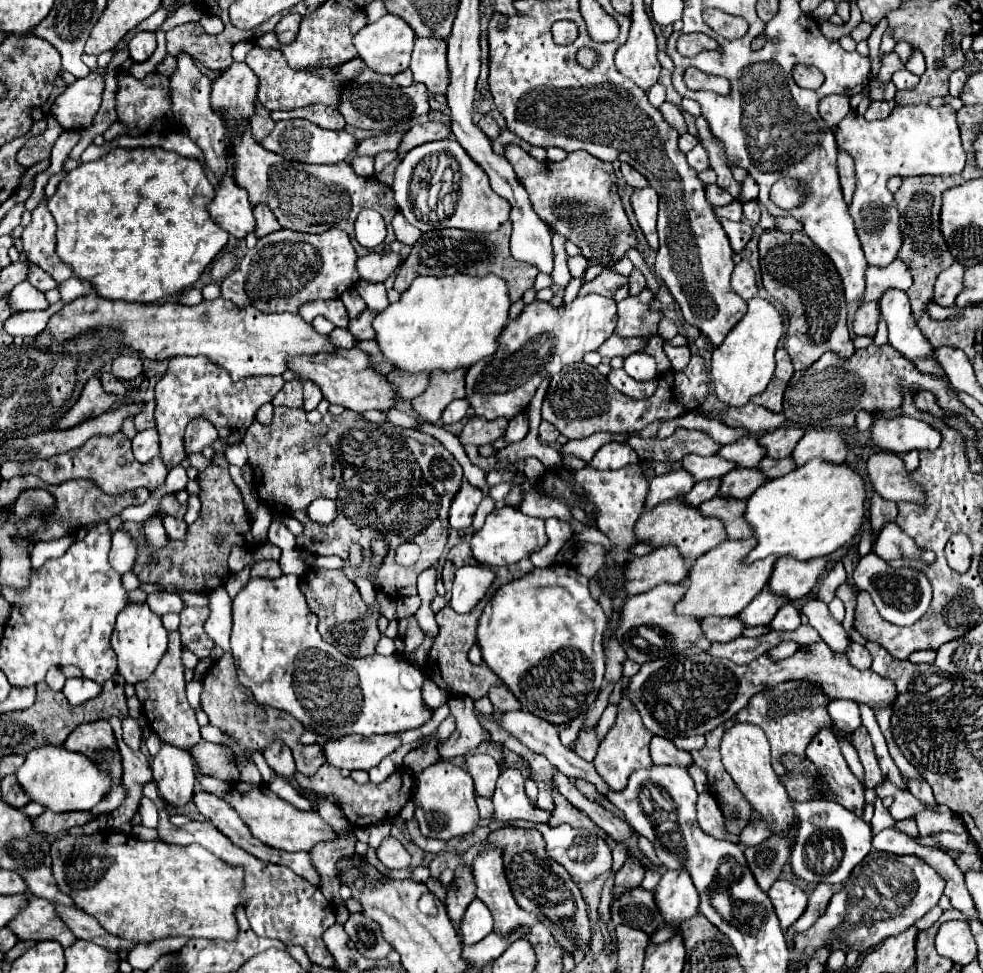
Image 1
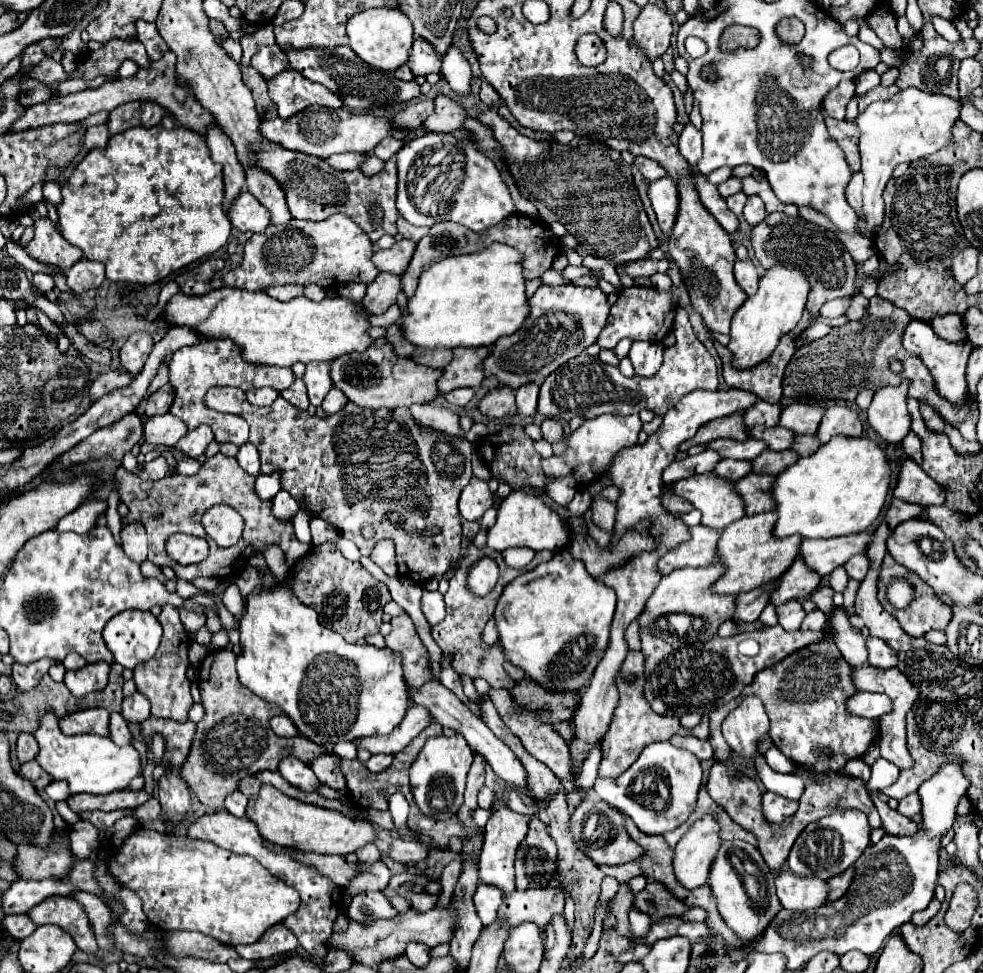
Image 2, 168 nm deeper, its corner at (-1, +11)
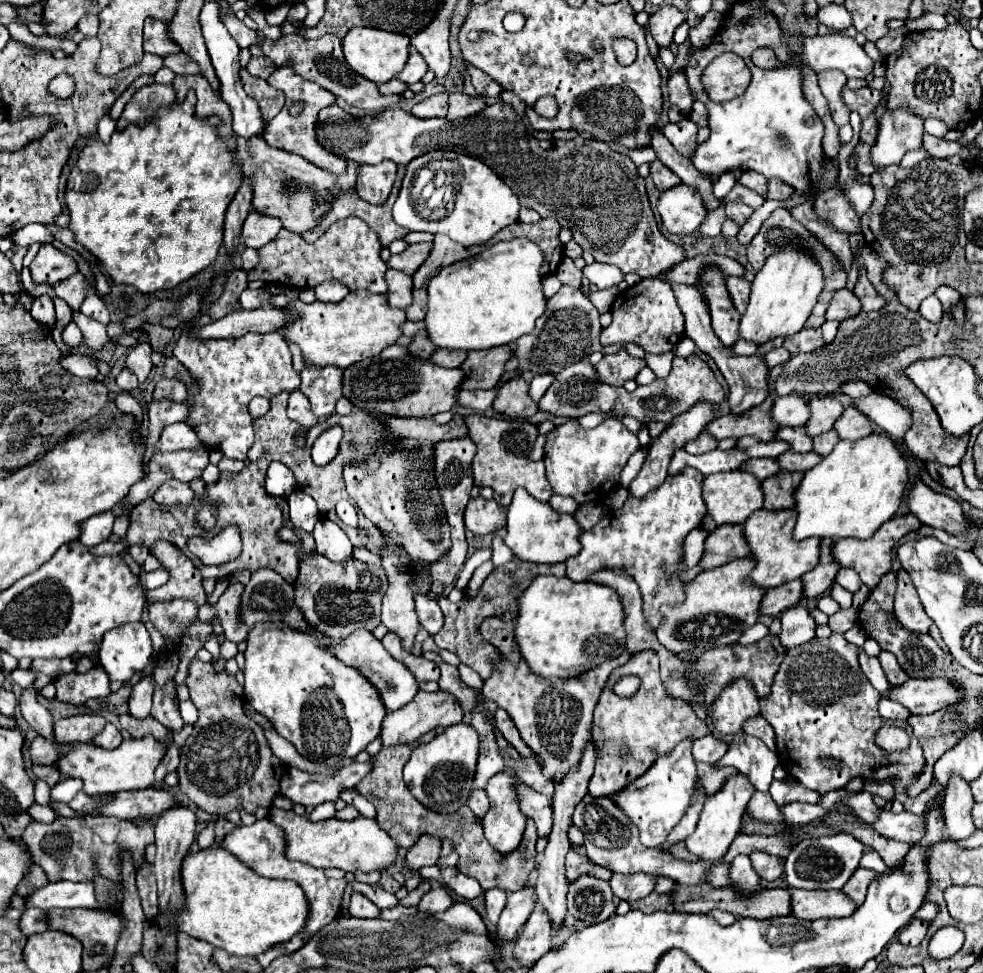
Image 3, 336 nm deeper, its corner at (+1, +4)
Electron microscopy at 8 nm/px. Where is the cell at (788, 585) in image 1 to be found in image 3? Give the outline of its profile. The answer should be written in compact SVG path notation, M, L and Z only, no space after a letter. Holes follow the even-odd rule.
M906 513L906 515L902 515L902 517L890 519L888 523L884 523L870 539L838 539L838 541L834 541L834 545L832 545L832 559L834 559L834 563L840 565L840 567L852 567L854 571L858 571L862 583L866 583L868 587L874 587L874 585L880 581L880 577L882 577L886 571L890 571L890 561L892 561L890 551L892 551L892 547L894 547L908 531L916 529L918 525L920 525L920 521L918 521L912 513Z

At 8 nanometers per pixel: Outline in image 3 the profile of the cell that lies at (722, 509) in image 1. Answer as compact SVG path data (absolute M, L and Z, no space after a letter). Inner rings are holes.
M776 473L762 481L764 491L764 509L768 511L780 511L780 509L792 509L792 489L800 483L802 473Z

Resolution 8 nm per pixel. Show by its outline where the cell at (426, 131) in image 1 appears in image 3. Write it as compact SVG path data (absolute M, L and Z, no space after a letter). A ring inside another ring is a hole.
M450 93L450 107L448 107L448 121L456 121L456 119L464 119L470 115L476 115L478 111L482 111L486 105L482 99L478 97L470 97L466 93Z

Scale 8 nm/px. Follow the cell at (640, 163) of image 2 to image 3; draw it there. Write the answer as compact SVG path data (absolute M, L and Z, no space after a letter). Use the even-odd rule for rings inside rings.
M660 161L650 163L650 179L654 181L656 189L660 189L660 191L670 189L670 187L680 183L680 179L666 165L660 165Z

